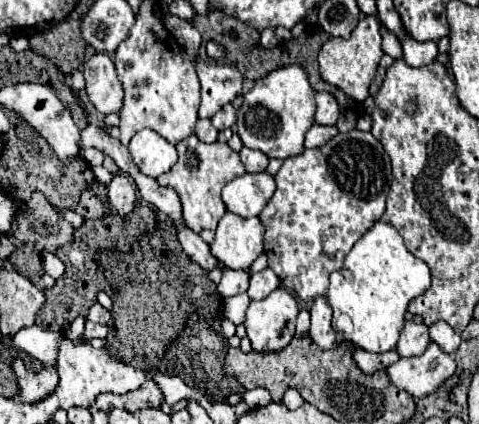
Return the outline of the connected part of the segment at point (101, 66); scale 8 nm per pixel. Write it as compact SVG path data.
M95 54L91 56L85 64L83 64L83 74L85 74L85 82L87 82L87 96L91 100L91 104L99 110L99 112L119 112L123 106L123 88L117 80L117 72L115 66L111 62L111 58L107 54Z

